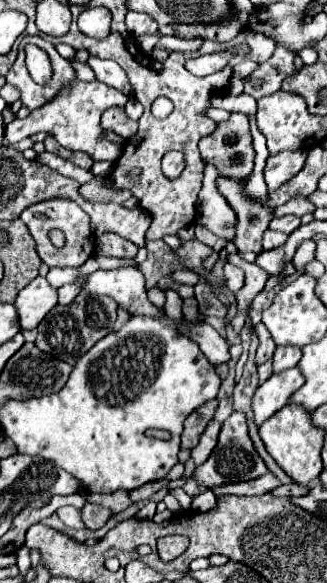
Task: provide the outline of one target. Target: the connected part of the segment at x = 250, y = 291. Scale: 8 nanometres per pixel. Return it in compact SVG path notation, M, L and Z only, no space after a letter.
M227 254L227 260L235 266L239 266L245 272L245 284L243 288L237 292L237 310L247 310L247 306L251 304L251 300L263 290L265 282L267 282L267 274L261 272L259 266L243 262L237 254Z

